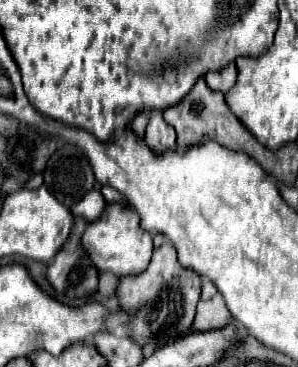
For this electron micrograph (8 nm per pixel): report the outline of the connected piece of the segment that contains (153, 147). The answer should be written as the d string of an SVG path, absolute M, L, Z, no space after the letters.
M151 112L149 126L145 132L145 144L155 154L163 154L165 150L175 150L175 132L163 120L161 112Z

